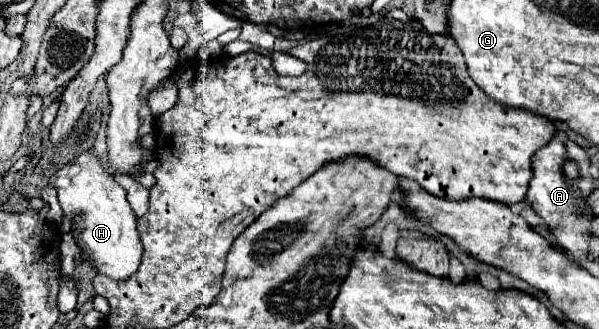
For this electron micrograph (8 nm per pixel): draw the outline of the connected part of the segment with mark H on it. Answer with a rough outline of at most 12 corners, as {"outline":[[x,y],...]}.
{"outline":[[88,150],[58,190],[98,274],[130,278],[142,258],[126,190]]}

